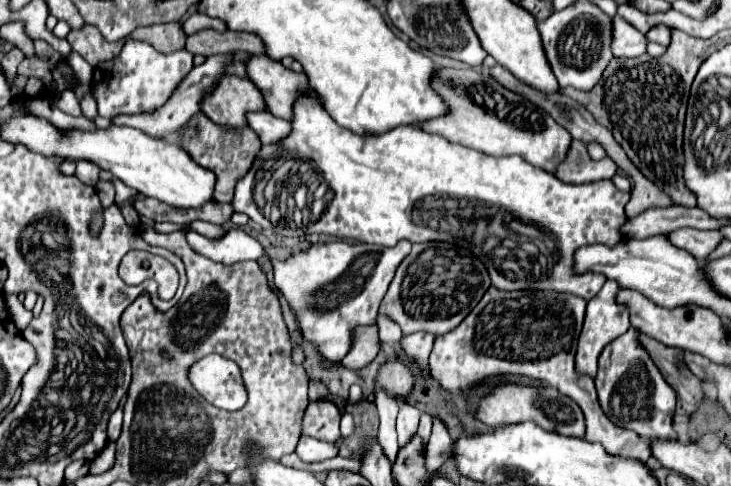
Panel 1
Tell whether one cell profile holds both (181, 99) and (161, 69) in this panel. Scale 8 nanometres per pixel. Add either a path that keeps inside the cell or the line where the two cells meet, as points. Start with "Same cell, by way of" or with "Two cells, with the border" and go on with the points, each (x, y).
Two cells, with the border (111, 119), (118, 115), (147, 113), (148, 111), (160, 108), (172, 96), (172, 91), (176, 89), (177, 84), (186, 77), (193, 67)

